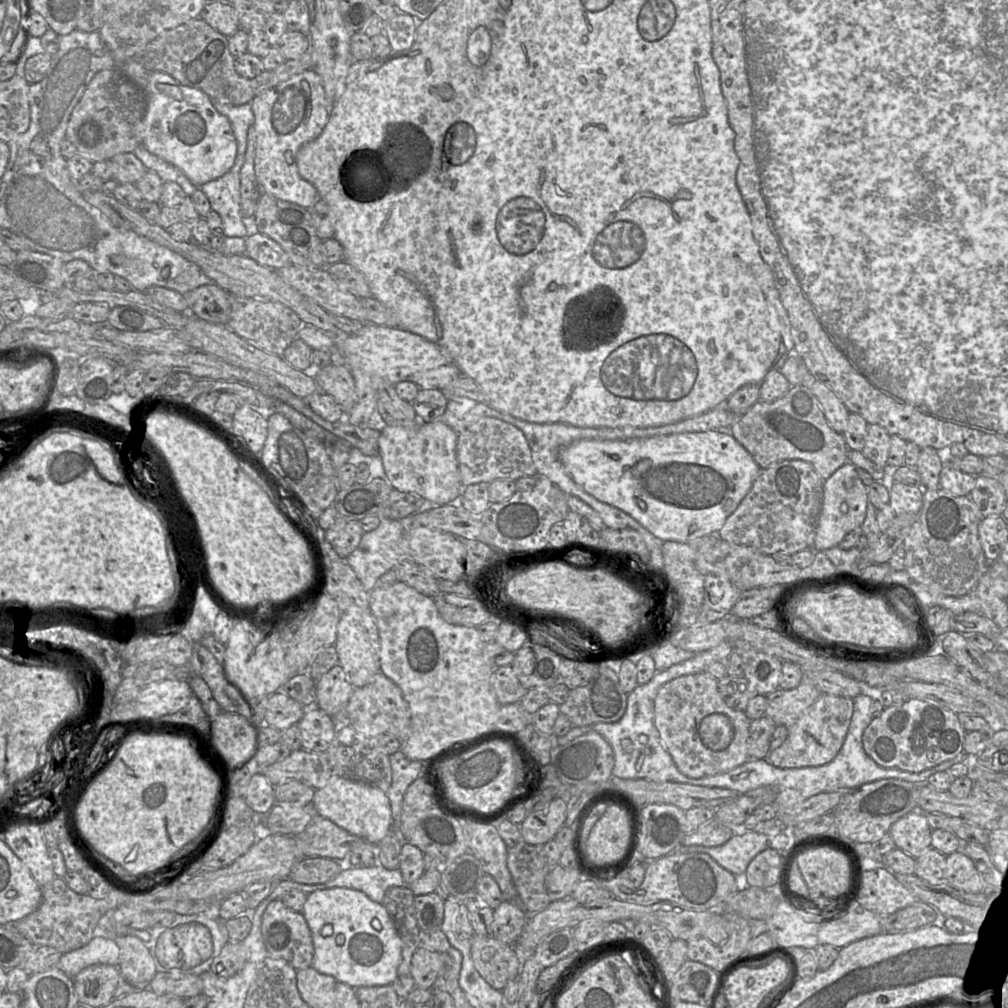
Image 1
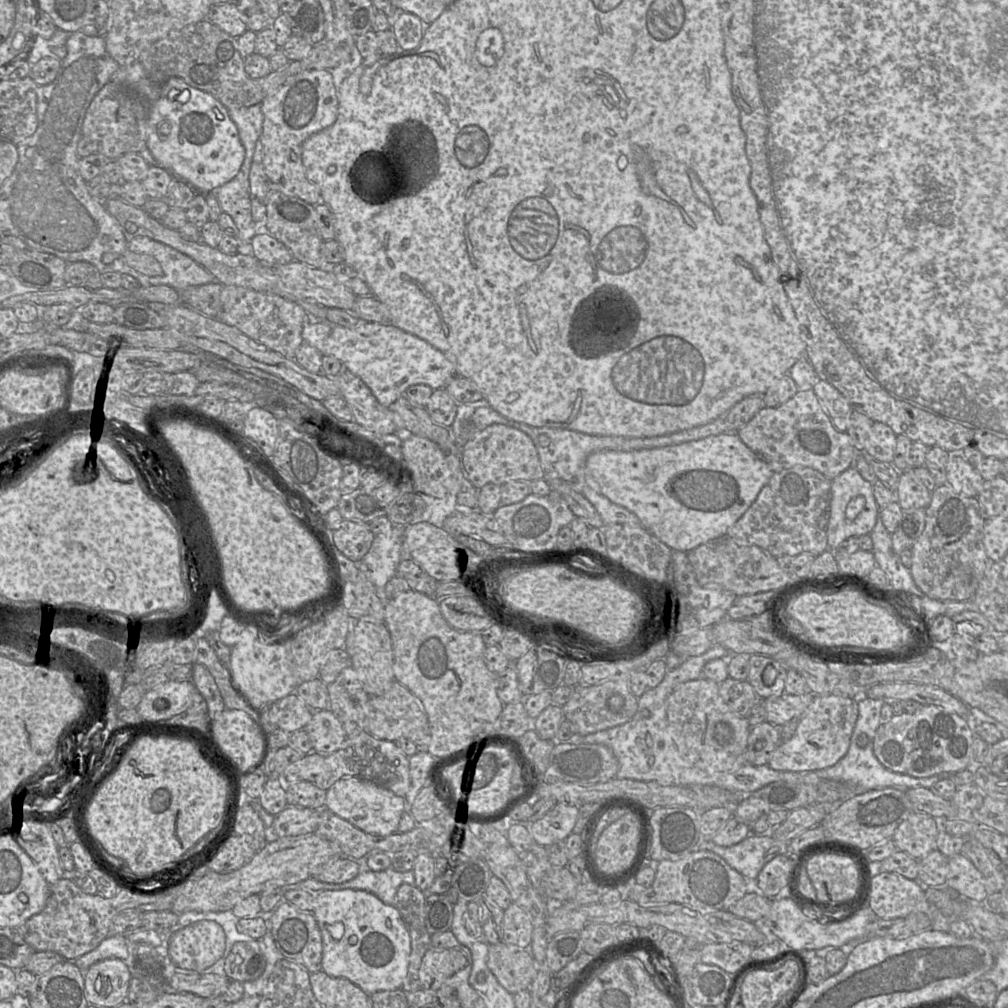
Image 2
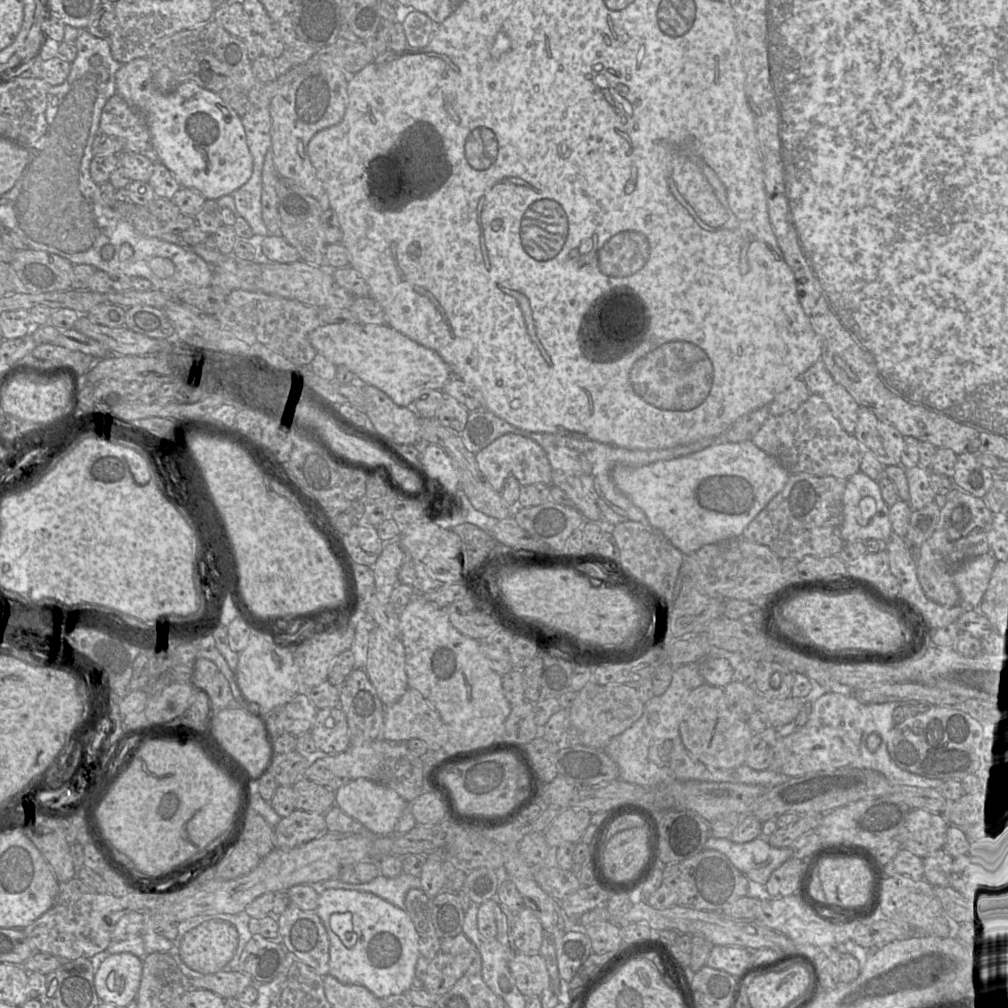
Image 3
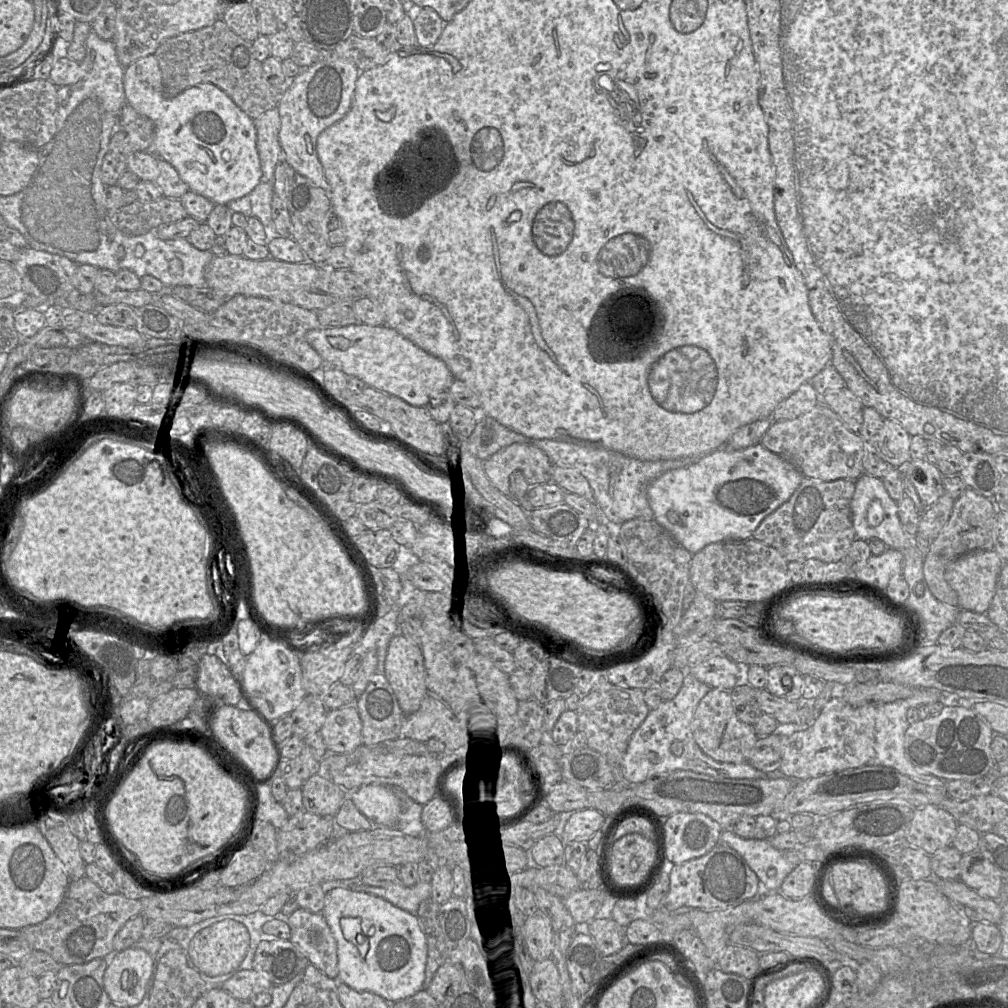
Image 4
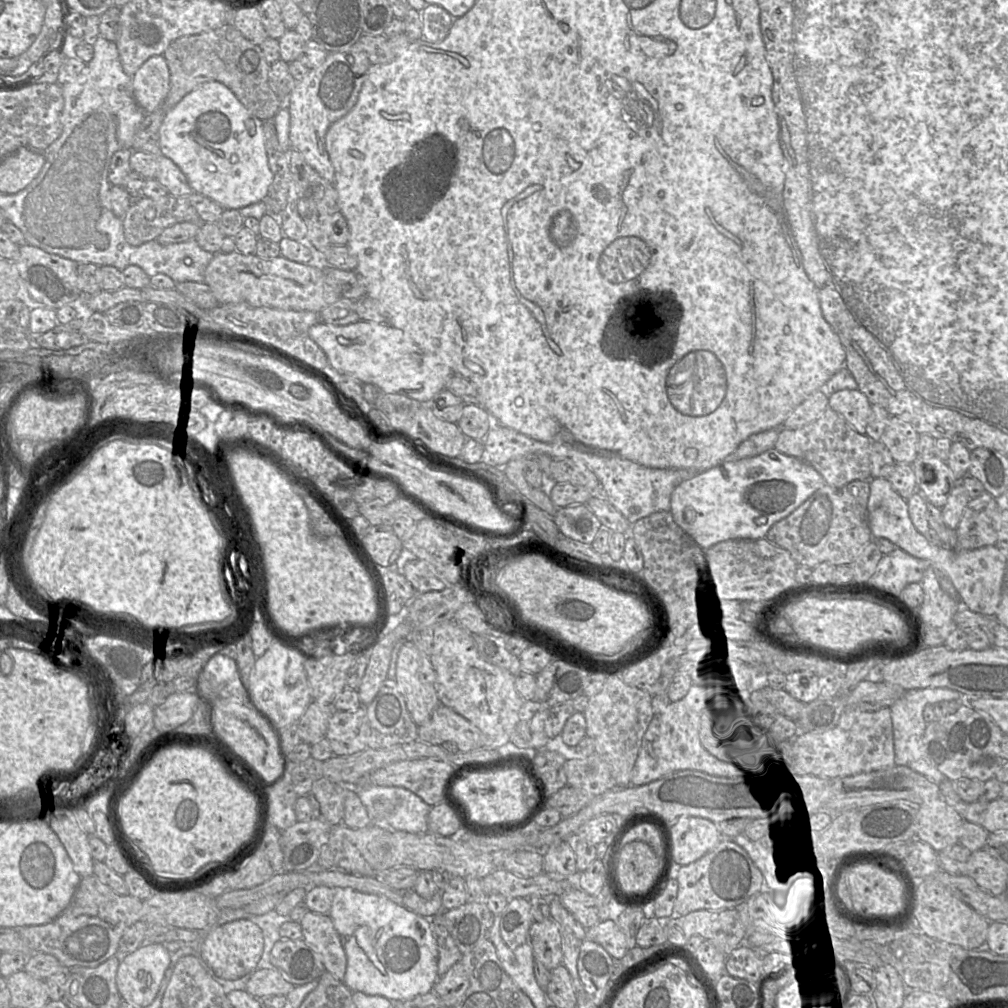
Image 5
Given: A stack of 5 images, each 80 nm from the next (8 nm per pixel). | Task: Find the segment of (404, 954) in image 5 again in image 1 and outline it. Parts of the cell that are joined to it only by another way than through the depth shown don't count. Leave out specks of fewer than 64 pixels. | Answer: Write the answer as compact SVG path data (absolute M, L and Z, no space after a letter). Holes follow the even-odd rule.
M330 888L308 894L301 914L309 926L313 941L314 955L311 968L353 989L391 985L402 961L402 942L393 920L382 904L372 901L358 890Z

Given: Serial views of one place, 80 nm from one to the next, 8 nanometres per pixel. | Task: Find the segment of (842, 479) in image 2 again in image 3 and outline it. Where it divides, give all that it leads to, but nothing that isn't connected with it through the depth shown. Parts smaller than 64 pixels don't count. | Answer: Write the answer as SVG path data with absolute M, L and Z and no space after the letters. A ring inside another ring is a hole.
M859 471L846 481L843 495L841 537L844 543L876 539L887 542L893 532L889 517L890 507L884 501L877 481Z

